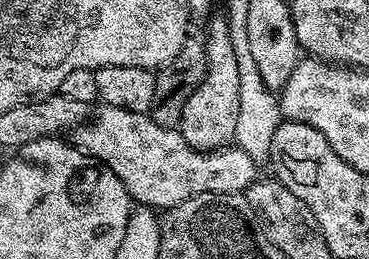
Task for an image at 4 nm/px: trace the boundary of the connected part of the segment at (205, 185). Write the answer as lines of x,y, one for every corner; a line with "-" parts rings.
102,105
99,110
98,114
94,113
89,120
73,130
72,144
81,153
87,153
102,165
107,165
116,175
116,179
120,179
120,183
124,183
131,198
139,206
149,207
155,211
165,211
173,205
184,203
184,199
205,193
245,194
247,187
253,185
260,176
259,162
253,161
243,149
227,147
213,149
211,153
202,153
198,149
193,149
177,128
160,127
147,114
124,111
120,107
112,107
111,105

